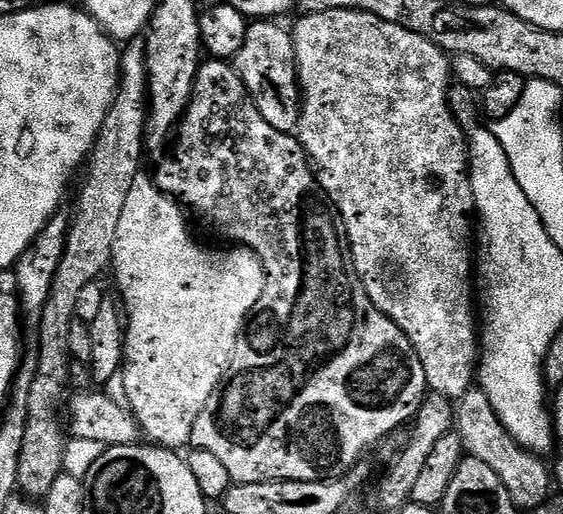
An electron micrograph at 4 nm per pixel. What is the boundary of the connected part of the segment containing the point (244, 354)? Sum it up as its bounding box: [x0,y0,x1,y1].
[152,60,428,484]

